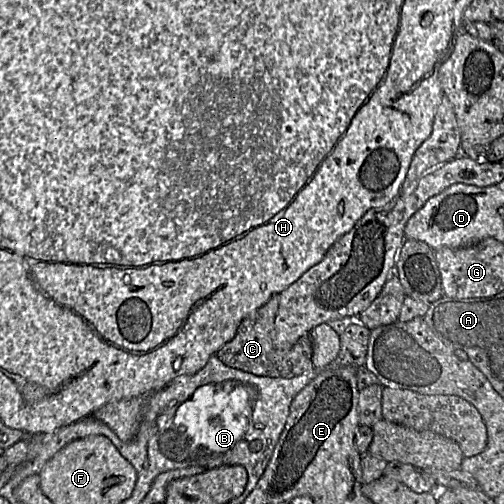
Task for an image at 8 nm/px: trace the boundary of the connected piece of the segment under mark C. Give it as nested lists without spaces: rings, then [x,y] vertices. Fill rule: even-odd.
[[[276,294],[240,323],[233,339],[217,351],[216,357],[228,367],[272,378],[292,378],[315,369],[312,363],[312,344],[309,335],[301,337],[287,351],[274,347],[274,323],[278,307],[279,294]]]

